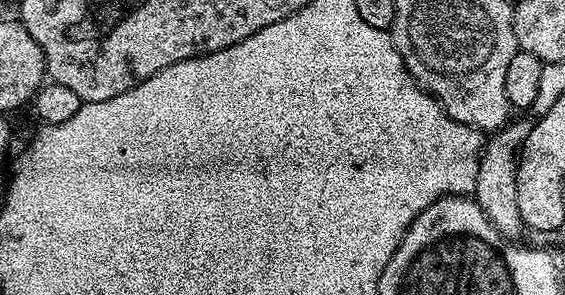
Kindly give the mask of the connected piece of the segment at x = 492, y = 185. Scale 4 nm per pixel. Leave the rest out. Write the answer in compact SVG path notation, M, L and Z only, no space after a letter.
M516 119L504 124L499 131L495 132L485 142L480 152L480 164L478 165L478 181L476 182L476 190L474 198L476 203L482 209L482 213L486 213L488 220L494 225L494 229L498 229L498 233L509 241L516 241L521 238L520 234L525 234L526 228L522 221L522 213L518 213L518 165L520 164L520 149L523 147L526 137L530 137L530 129L533 120Z

